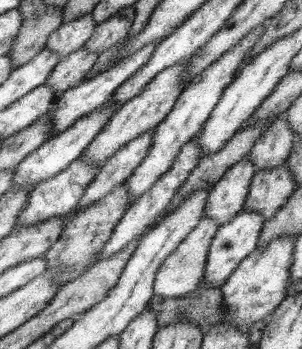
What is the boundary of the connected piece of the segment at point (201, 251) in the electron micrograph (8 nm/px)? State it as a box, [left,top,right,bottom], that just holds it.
[153,214,218,299]

